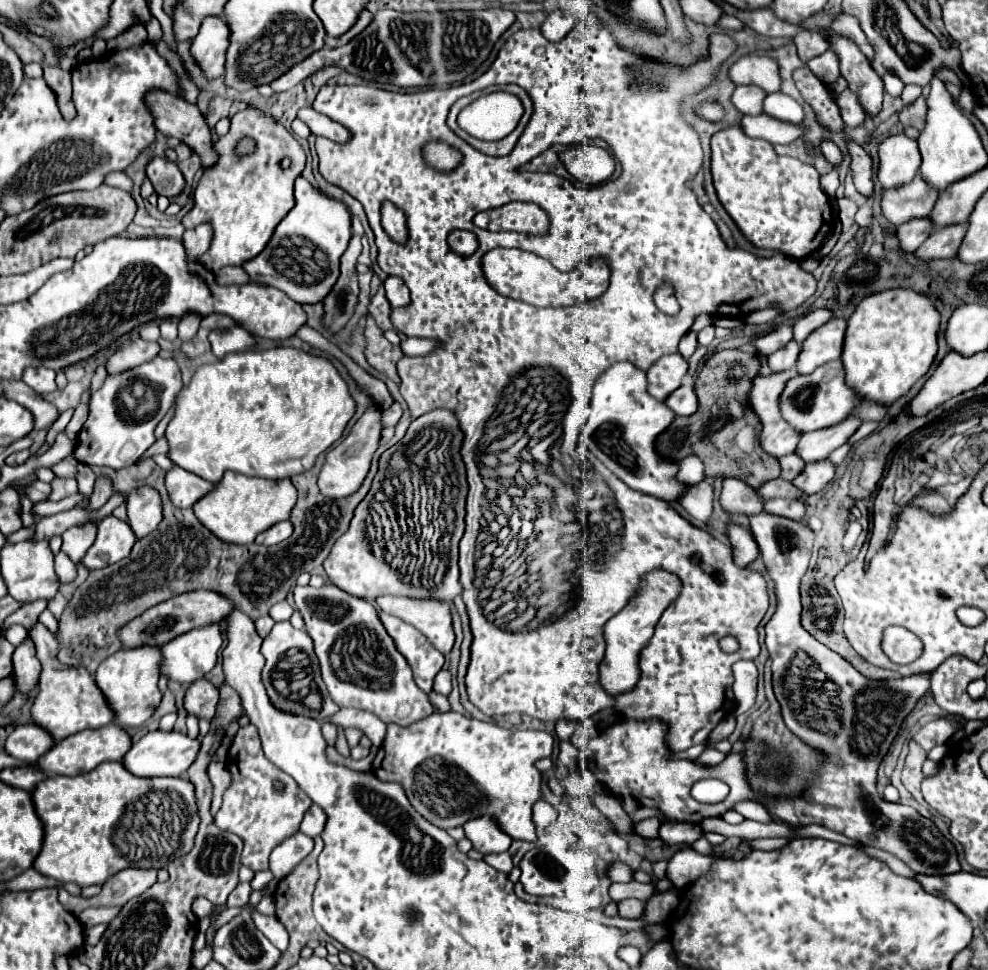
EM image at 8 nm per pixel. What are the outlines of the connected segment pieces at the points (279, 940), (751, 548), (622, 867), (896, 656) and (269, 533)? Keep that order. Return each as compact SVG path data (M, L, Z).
M255 913L255 925L257 925L257 929L259 929L279 951L285 951L285 949L287 949L287 945L289 945L289 935L287 935L287 929L283 927L283 923L279 923L277 917Z
M729 521L725 531L727 531L727 539L731 543L735 565L747 567L749 563L753 563L759 555L759 547L757 547L757 541L753 539L751 531L735 521Z
M613 863L613 865L609 865L607 873L609 873L609 879L615 881L615 883L629 883L633 879L633 871L625 863Z
M887 627L883 633L883 651L891 661L905 665L922 654L923 644L915 633L907 631L905 627Z
M279 521L273 527L269 527L267 531L259 533L257 539L255 539L255 543L259 543L259 545L277 545L277 543L285 541L291 533L293 533L291 521Z

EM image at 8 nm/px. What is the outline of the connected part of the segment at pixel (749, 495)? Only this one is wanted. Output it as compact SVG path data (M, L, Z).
M727 477L723 481L723 493L721 493L721 505L731 513L759 513L763 511L765 499L759 499L759 493L749 487L743 479Z

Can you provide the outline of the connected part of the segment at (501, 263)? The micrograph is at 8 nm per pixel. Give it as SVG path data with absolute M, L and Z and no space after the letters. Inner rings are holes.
M517 247L492 249L481 259L481 267L487 283L497 293L509 299L531 303L535 307L563 307L563 305L575 305L581 301L595 299L607 291L609 275L611 275L609 263L601 257L587 259L581 265L577 265L573 271L563 273L555 269L547 259L541 259Z

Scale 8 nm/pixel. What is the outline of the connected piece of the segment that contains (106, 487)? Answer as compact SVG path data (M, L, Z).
M99 477L99 479L95 481L95 489L93 489L93 495L89 497L89 505L87 505L85 509L91 509L91 511L95 511L95 509L103 507L111 495L113 495L113 487L111 487L111 481L109 481L107 477Z

